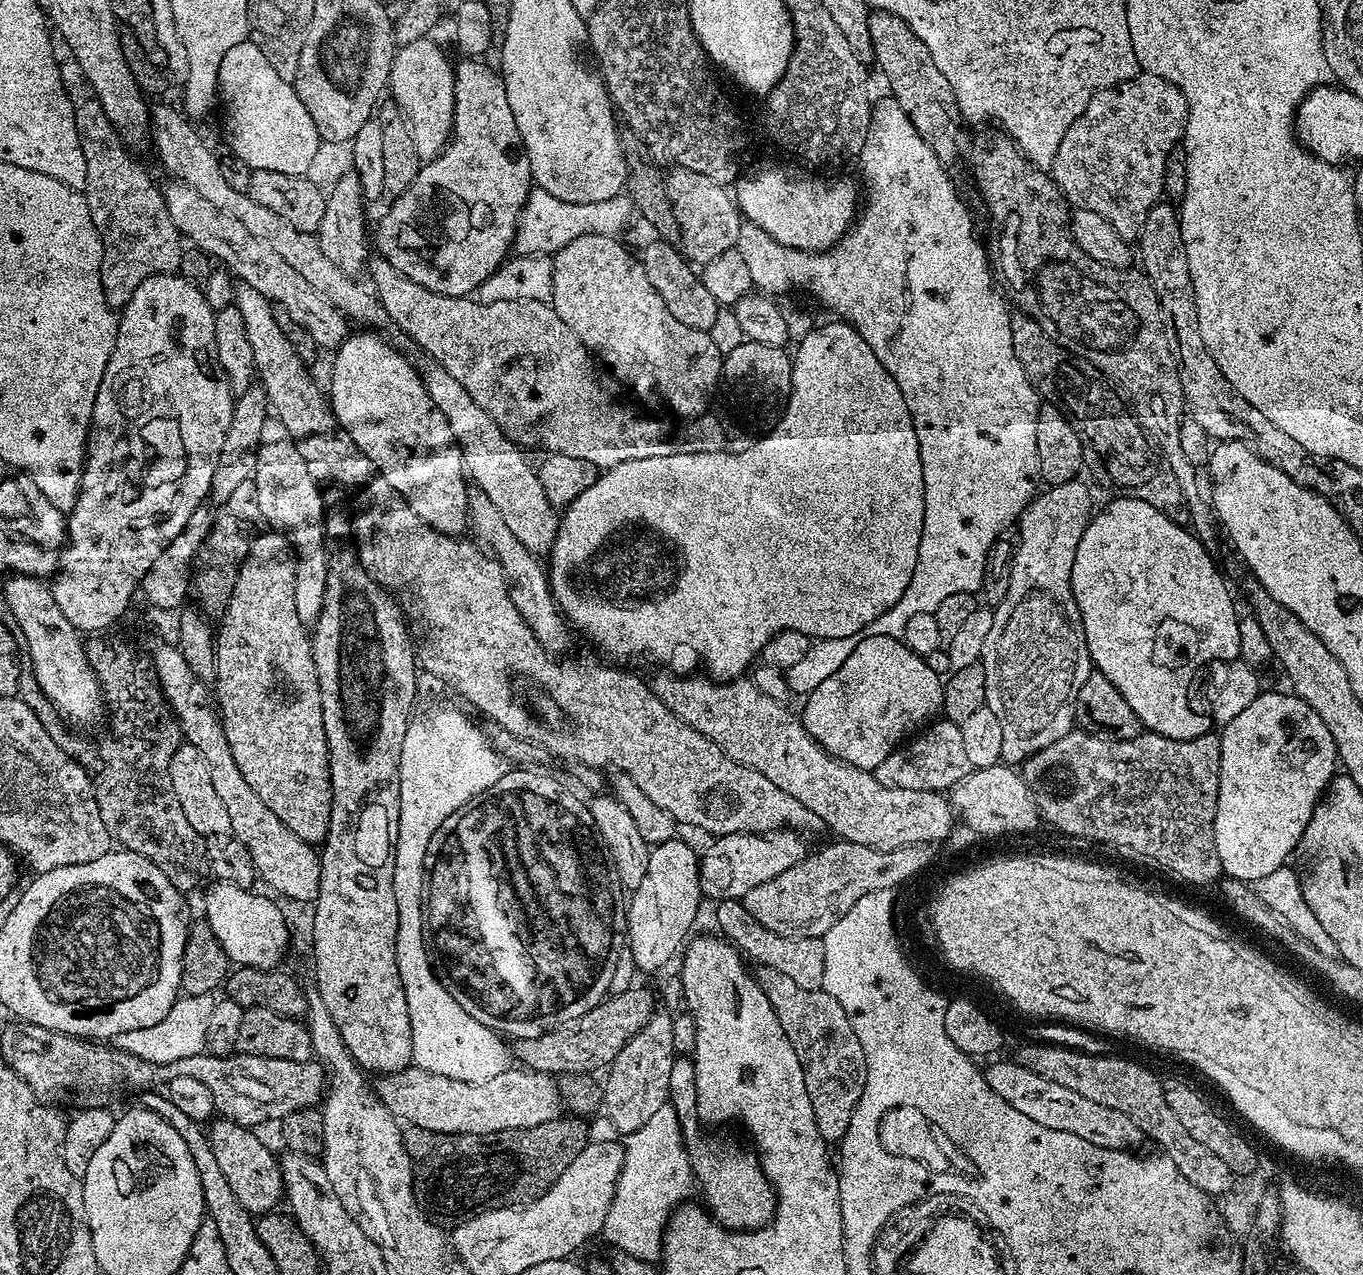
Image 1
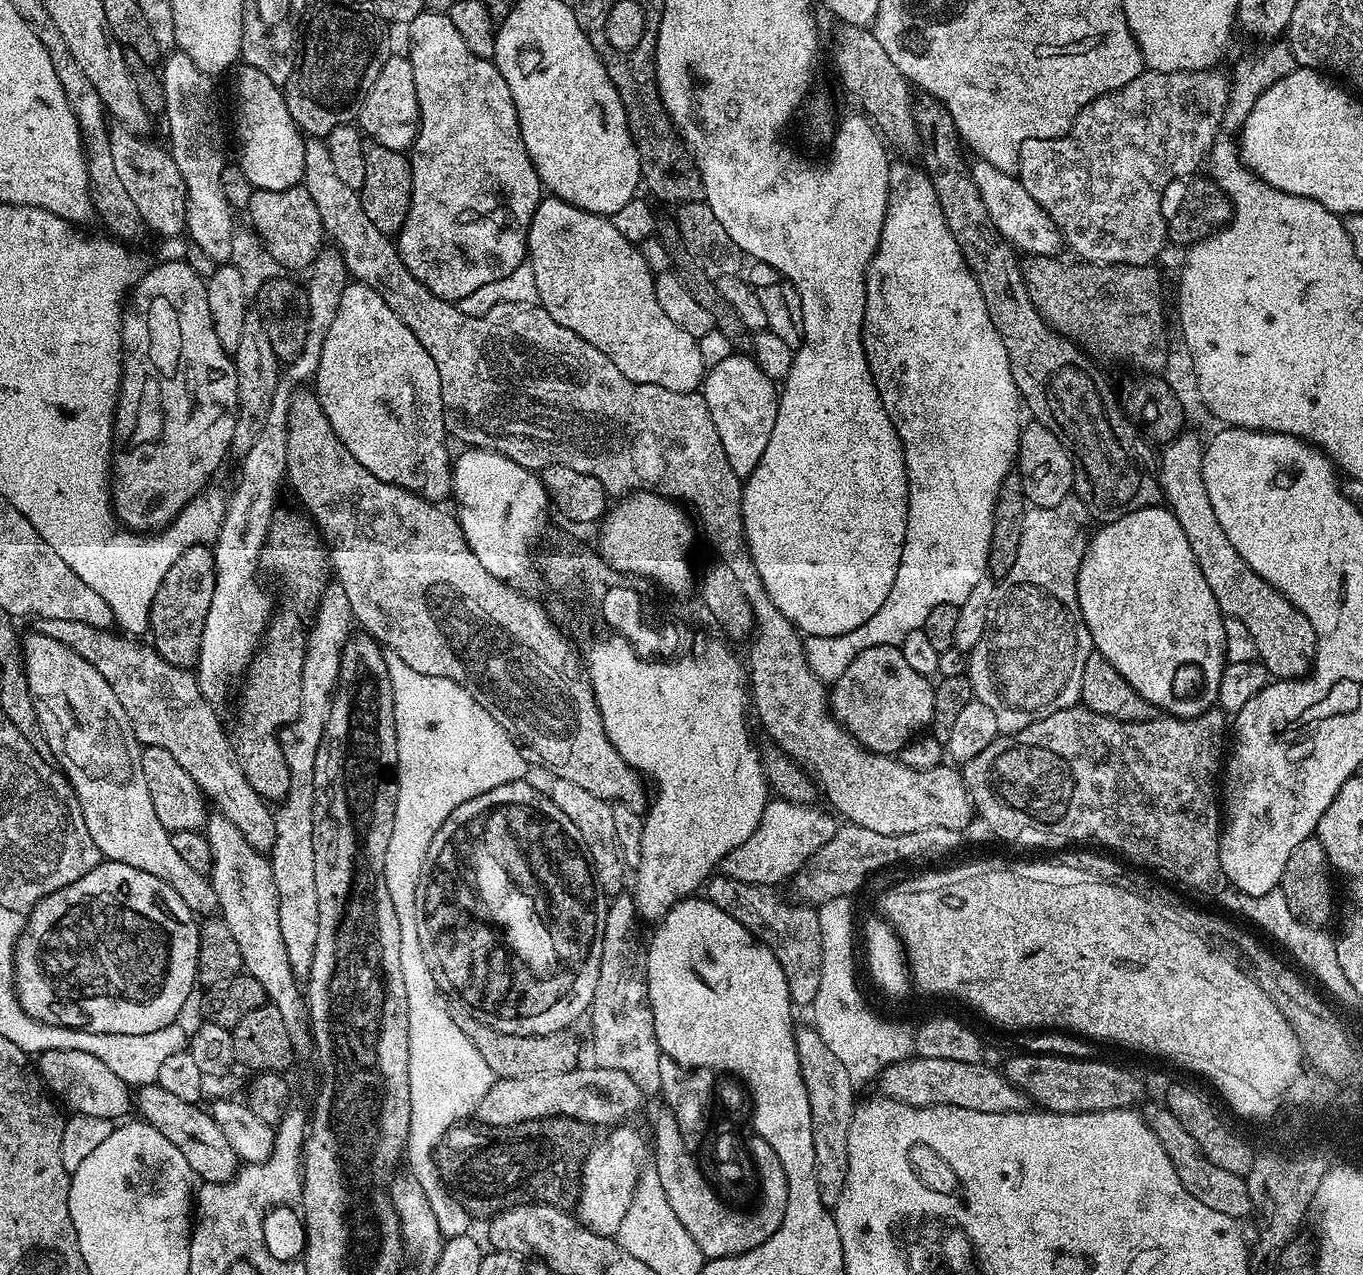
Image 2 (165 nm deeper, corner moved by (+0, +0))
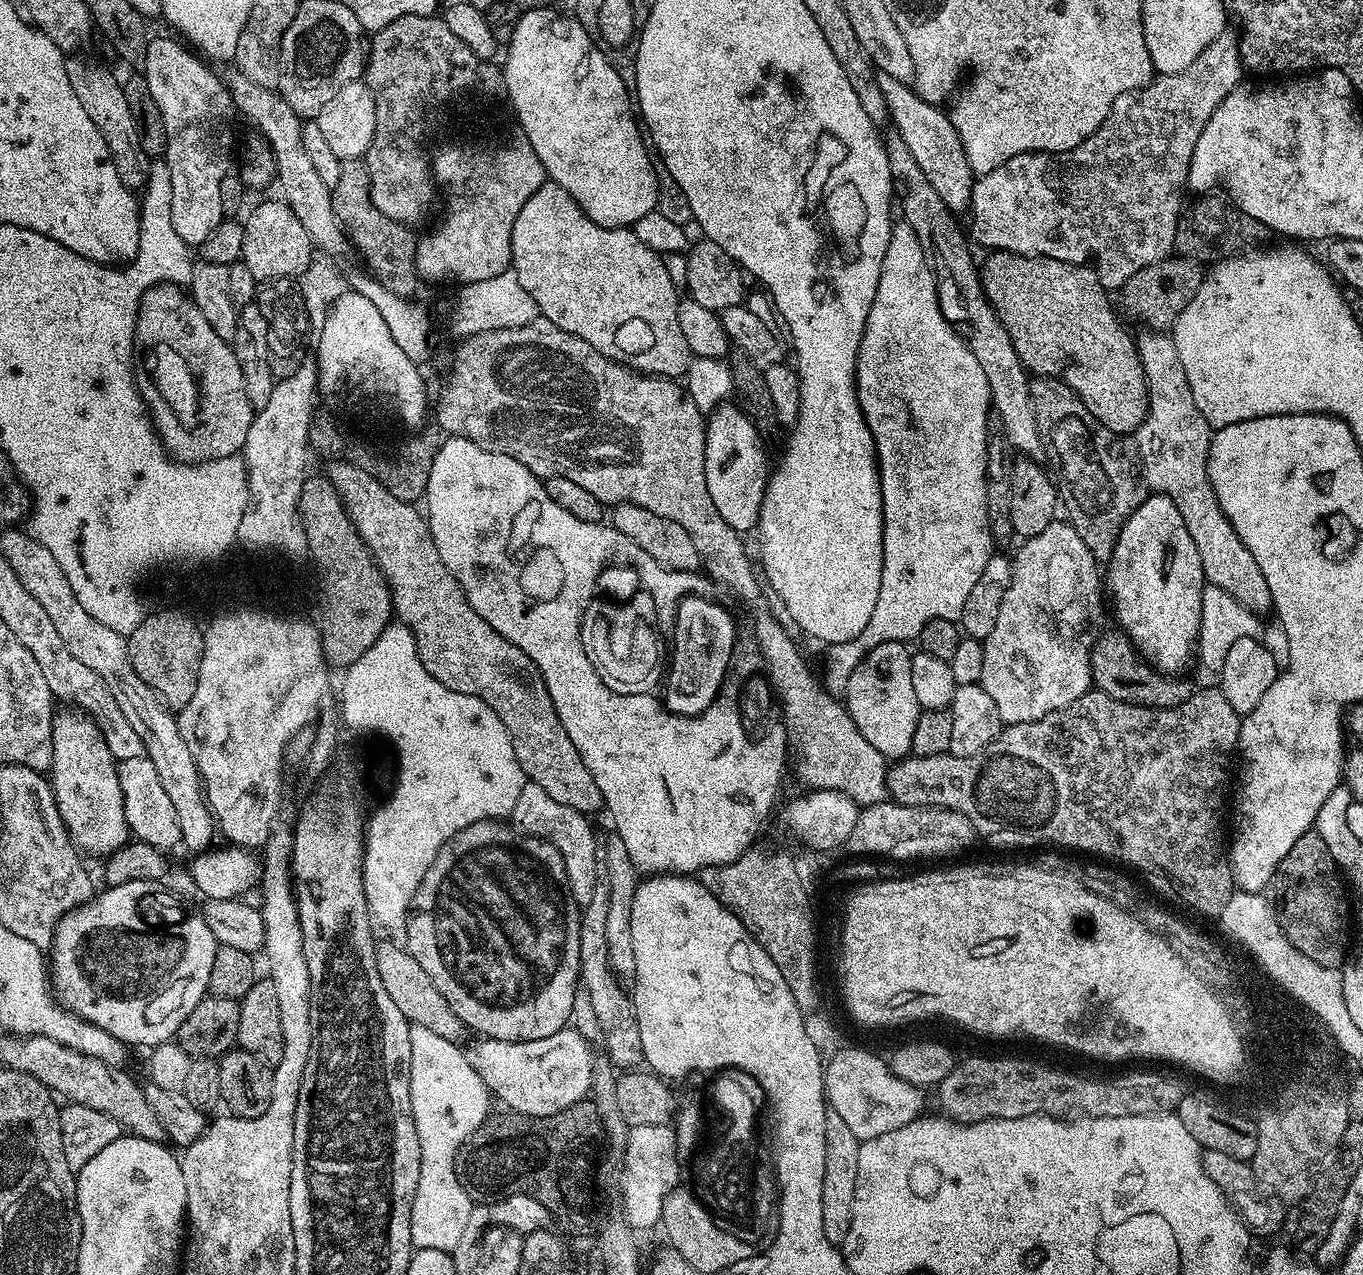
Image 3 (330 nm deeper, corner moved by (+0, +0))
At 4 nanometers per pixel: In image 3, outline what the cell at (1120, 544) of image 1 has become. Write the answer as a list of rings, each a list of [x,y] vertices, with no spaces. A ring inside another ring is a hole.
[[[1159,494],[1149,497],[1141,499],[1116,539],[1112,559],[1106,564],[1106,592],[1110,604],[1112,600],[1116,607],[1116,620],[1120,623],[1117,625],[1132,639],[1136,651],[1159,672],[1180,674],[1194,660],[1200,638],[1202,594],[1206,587],[1202,558],[1198,558],[1198,549],[1190,538],[1190,530],[1186,530],[1186,522],[1182,522],[1182,514],[1178,514],[1178,506]]]

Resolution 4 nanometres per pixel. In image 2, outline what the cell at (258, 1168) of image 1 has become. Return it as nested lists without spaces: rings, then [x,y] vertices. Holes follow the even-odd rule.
[[[145,1084],[135,1093],[134,1108],[139,1119],[144,1123],[154,1126],[158,1134],[166,1134],[174,1146],[182,1153],[182,1158],[190,1166],[190,1170],[201,1181],[210,1184],[221,1184],[231,1180],[238,1171],[238,1157],[232,1151],[230,1142],[226,1142],[226,1134],[218,1130],[218,1124],[214,1122],[211,1111],[205,1110],[200,1104],[182,1102],[175,1094],[169,1094],[157,1084]]]

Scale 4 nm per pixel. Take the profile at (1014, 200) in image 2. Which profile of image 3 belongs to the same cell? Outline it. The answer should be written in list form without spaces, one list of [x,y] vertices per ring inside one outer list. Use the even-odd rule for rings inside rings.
[[[877,71],[876,78],[882,98],[886,98],[891,125],[906,146],[910,146],[910,154],[914,154],[918,166],[922,166],[922,174],[926,174],[930,186],[938,190],[938,196],[953,213],[960,214],[963,208],[965,211],[972,203],[974,173],[968,165],[962,138],[958,138],[958,130],[952,125],[951,115],[943,107],[926,102],[915,87],[898,82],[898,78],[890,78],[890,74]]]

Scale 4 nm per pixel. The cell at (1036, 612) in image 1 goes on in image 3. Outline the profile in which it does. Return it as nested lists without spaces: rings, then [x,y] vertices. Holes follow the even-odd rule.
[[[1057,518],[1042,534],[1034,534],[1023,541],[1012,560],[1012,581],[1002,594],[998,622],[982,641],[984,658],[980,683],[998,706],[1001,725],[1034,722],[1051,712],[1070,706],[1093,687],[1090,670],[1092,644],[1102,631],[1100,619],[1104,616],[1105,593],[1102,591],[1102,572],[1098,561],[1090,554],[1086,542],[1078,538],[1074,526]]]

